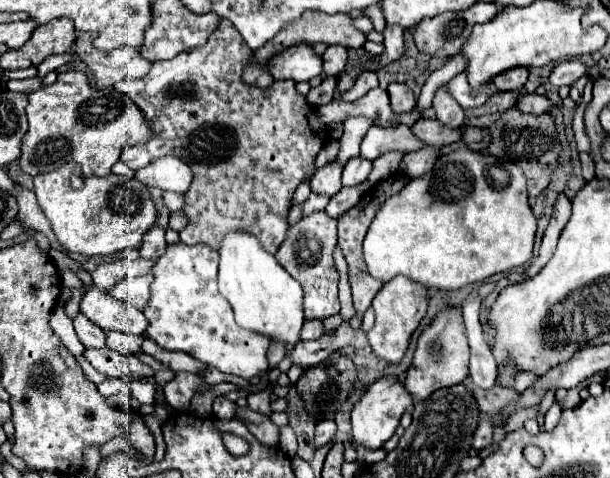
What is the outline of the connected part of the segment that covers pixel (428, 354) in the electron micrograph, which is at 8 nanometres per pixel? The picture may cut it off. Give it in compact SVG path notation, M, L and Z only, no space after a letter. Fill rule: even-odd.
M448 306L442 312L438 312L436 318L420 334L418 348L414 352L412 366L406 372L404 386L414 396L414 402L424 400L438 388L446 388L446 386L464 382L464 378L468 376L468 360L470 360L470 346L468 346L468 338L466 338L462 308Z

